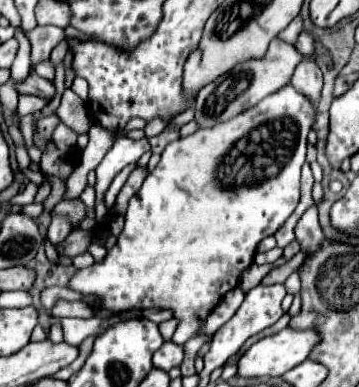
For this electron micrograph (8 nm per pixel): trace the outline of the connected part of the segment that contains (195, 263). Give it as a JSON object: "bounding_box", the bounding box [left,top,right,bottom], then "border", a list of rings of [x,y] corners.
{"bounding_box":[68,85,316,345],"border":[[[286,85],[230,121],[172,141],[162,151],[156,169],[130,199],[118,243],[108,249],[102,261],[78,269],[70,277],[68,289],[78,291],[82,297],[94,297],[94,303],[88,305],[96,311],[172,309],[178,321],[174,343],[182,345],[200,337],[208,315],[238,285],[240,273],[252,265],[256,245],[264,237],[274,235],[296,209],[300,199],[300,169],[306,161],[306,137],[314,123],[314,113],[316,107],[296,93],[292,85]]]}

